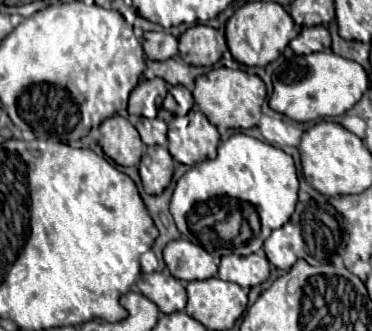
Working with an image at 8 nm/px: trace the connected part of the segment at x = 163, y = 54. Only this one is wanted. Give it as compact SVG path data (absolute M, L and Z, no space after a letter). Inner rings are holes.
M147 31L143 35L143 49L151 61L165 61L179 53L177 39L169 33L157 33L157 31Z

